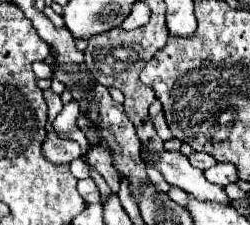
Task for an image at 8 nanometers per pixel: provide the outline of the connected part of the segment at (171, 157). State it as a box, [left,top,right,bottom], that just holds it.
[157,150,229,204]

